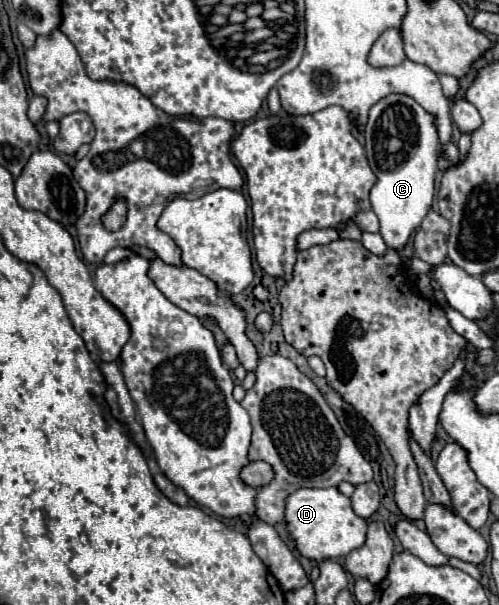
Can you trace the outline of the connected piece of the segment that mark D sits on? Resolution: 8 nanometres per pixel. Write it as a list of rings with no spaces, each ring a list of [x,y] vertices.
[[[298,488],[286,498],[286,532],[304,558],[322,562],[328,558],[346,556],[350,550],[362,546],[366,540],[366,520],[354,514],[350,498],[340,494],[338,488]]]

